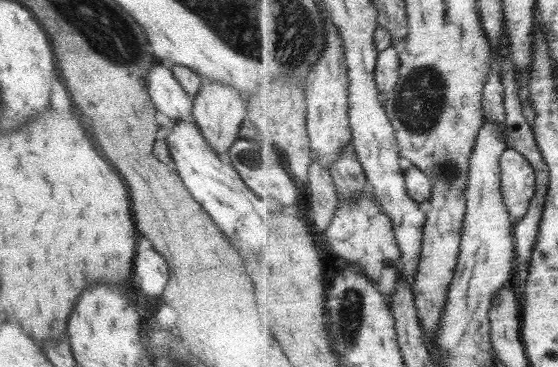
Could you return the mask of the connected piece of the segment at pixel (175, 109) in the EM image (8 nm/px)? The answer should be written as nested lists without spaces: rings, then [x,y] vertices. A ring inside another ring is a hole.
[[[156,63],[148,73],[147,93],[155,110],[170,118],[171,121],[182,120],[191,114],[193,98],[181,87],[173,77],[165,63]]]

